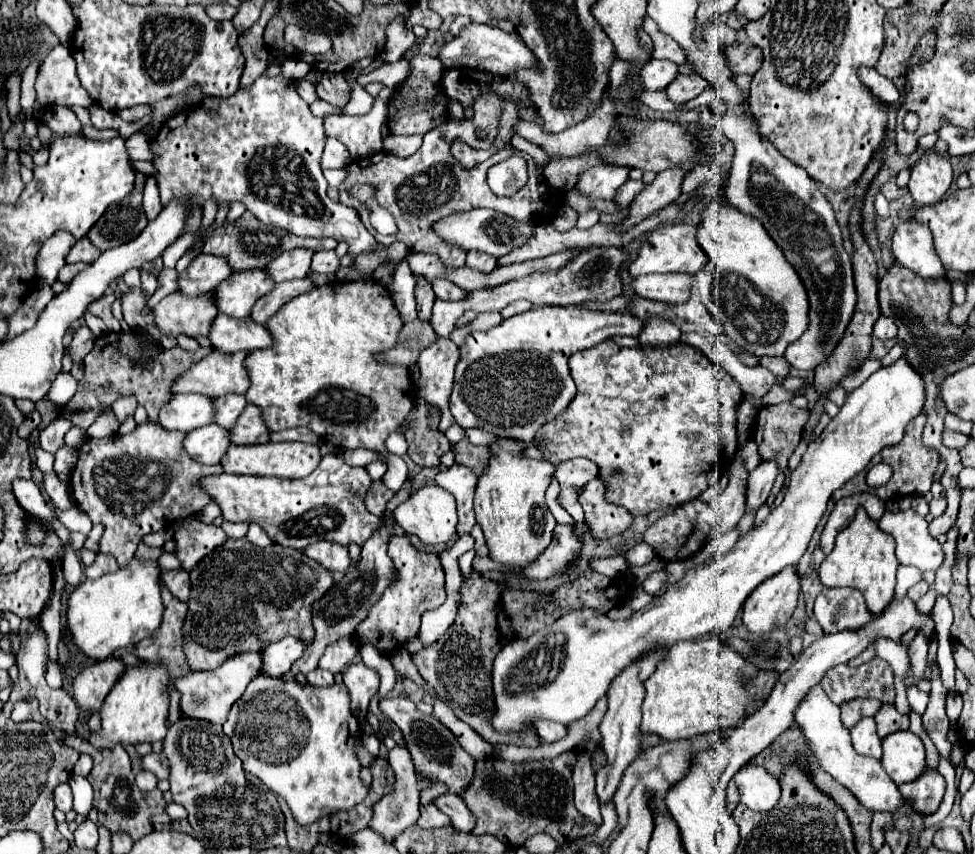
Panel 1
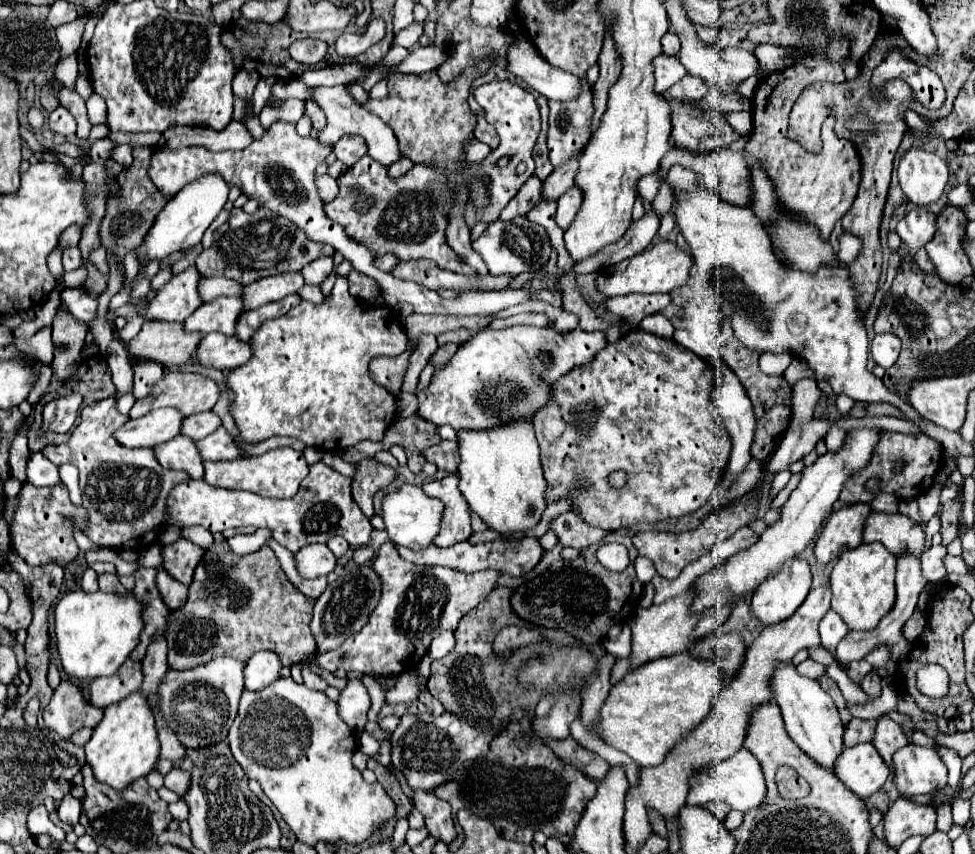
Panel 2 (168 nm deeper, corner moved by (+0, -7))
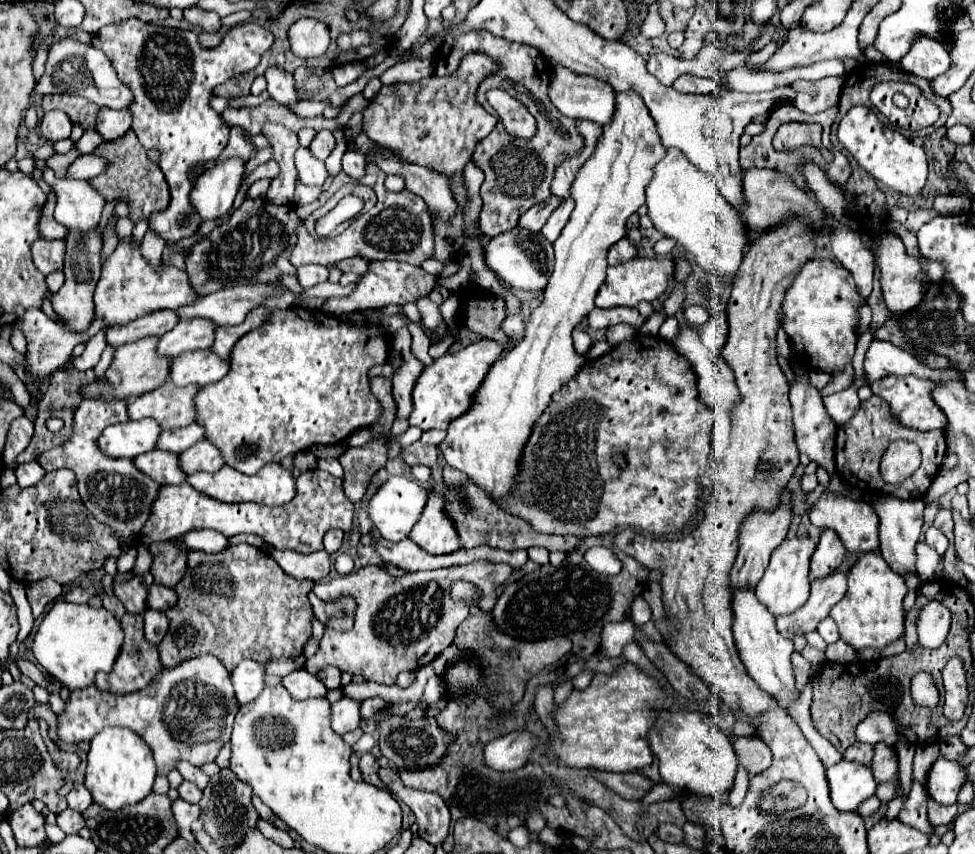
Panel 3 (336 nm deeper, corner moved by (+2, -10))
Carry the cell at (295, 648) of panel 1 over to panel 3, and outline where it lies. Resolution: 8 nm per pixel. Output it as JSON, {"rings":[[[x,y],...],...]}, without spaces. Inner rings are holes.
{"rings":[[[251,659],[241,661],[231,671],[231,683],[235,689],[235,699],[239,705],[245,705],[253,701],[265,687],[265,671],[261,663],[255,663]]]}

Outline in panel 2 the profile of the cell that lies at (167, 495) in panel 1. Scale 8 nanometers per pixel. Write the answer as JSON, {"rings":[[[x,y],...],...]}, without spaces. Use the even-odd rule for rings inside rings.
{"rings":[[[105,398],[85,406],[71,438],[61,446],[45,446],[43,454],[55,464],[71,462],[79,468],[79,488],[83,508],[87,510],[85,536],[89,540],[117,552],[143,550],[157,540],[159,528],[165,526],[169,492],[191,476],[187,472],[163,470],[155,460],[153,448],[123,448],[113,434],[130,417],[117,414],[113,400]]]}

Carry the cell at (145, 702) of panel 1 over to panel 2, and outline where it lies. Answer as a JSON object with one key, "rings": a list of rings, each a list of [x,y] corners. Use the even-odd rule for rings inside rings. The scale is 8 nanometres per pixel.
{"rings":[[[141,692],[123,698],[115,706],[107,706],[103,712],[101,724],[95,726],[91,740],[85,744],[87,762],[91,764],[99,782],[109,784],[115,790],[123,790],[135,778],[147,776],[159,758],[159,738],[153,712]]]}

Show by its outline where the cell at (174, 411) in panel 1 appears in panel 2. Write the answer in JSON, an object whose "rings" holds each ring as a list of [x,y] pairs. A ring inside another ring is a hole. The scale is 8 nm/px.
{"rings":[[[159,408],[137,420],[127,420],[115,432],[115,438],[127,448],[155,448],[167,440],[173,440],[173,436],[179,436],[183,420],[185,418],[179,416],[175,408]]]}

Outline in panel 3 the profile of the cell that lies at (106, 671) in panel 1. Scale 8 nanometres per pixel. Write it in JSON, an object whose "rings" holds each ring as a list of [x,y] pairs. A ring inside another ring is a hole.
{"rings":[[[125,613],[123,619],[121,619],[121,629],[125,631],[125,643],[121,647],[121,655],[117,657],[117,663],[113,665],[111,673],[99,673],[97,675],[95,685],[99,689],[111,691],[111,693],[133,693],[133,691],[141,691],[163,669],[161,661],[159,661],[159,653],[157,653],[157,647],[143,637],[143,617],[141,615],[129,615],[129,613]]]}

